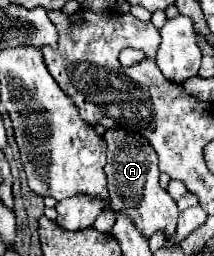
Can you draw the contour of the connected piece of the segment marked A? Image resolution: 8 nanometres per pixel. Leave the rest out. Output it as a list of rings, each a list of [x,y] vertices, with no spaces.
[[[122,128],[106,130],[104,140],[108,144],[108,162],[106,162],[104,172],[108,176],[112,208],[132,218],[146,238],[150,238],[158,230],[164,230],[166,236],[170,238],[176,230],[180,210],[176,206],[176,200],[172,200],[170,194],[164,188],[160,188],[158,156],[154,148],[144,138],[140,138],[136,132],[122,130]]]

